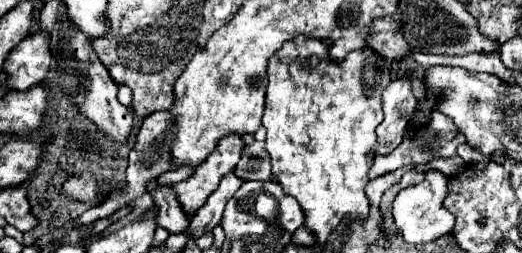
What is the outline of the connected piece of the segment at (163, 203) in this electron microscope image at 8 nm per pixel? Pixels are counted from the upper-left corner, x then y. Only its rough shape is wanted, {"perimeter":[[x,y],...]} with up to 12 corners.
{"perimeter":[[152,179],[156,223],[170,233],[188,229],[188,215],[172,189]]}

